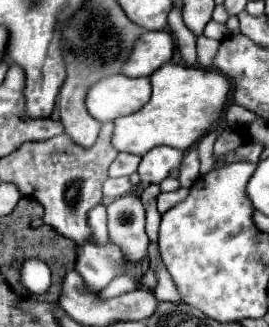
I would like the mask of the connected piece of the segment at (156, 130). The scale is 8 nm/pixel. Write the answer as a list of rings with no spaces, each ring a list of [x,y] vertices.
[[[165,63],[149,79],[153,87],[151,99],[137,113],[113,121],[115,131],[111,143],[117,151],[145,155],[157,145],[169,145],[185,151],[191,143],[203,137],[209,127],[221,117],[225,99],[229,95],[227,77],[215,69]]]

